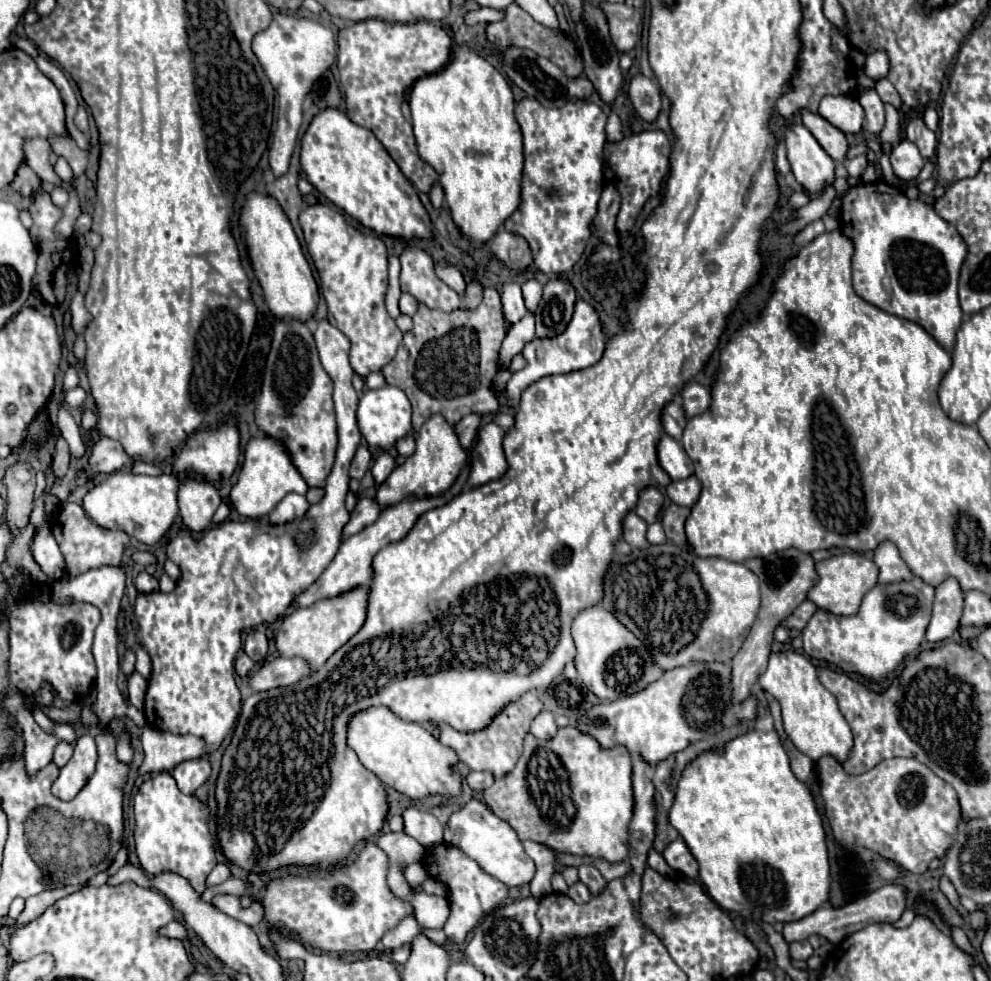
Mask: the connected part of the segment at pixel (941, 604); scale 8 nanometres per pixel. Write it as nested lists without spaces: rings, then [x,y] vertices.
[[[948,577],[944,583],[936,587],[932,619],[926,629],[926,639],[932,643],[948,639],[958,629],[962,609],[964,609],[964,591],[954,577]]]

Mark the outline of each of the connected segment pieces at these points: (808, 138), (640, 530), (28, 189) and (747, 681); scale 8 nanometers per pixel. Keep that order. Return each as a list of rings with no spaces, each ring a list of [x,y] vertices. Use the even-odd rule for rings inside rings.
[[[802,123],[786,125],[782,139],[792,173],[808,193],[820,193],[822,185],[832,183],[834,159],[820,147],[820,143]]]
[[[630,511],[622,519],[622,537],[632,547],[648,547],[648,541],[646,541],[646,523],[634,511]]]
[[[22,161],[20,167],[16,169],[16,175],[14,175],[12,183],[10,183],[10,189],[20,193],[24,199],[30,199],[32,195],[42,191],[42,179],[36,175],[34,169],[28,167],[26,161]]]
[[[786,549],[780,553],[774,553],[764,559],[764,571],[760,575],[760,591],[762,591],[762,605],[758,611],[758,619],[750,629],[750,635],[746,637],[742,649],[732,659],[732,689],[734,689],[734,703],[744,701],[752,687],[758,681],[758,675],[766,671],[768,657],[772,651],[774,641],[774,629],[788,617],[792,611],[806,599],[806,593],[810,587],[818,581],[814,559],[808,553],[802,553],[798,549]]]

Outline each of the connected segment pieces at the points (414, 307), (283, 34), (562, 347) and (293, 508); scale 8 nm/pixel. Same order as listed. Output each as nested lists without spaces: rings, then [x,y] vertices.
[[[402,293],[402,297],[400,297],[400,311],[412,317],[412,315],[418,311],[418,301],[416,301],[412,295]]]
[[[274,9],[272,23],[254,37],[252,51],[256,53],[272,87],[278,93],[278,123],[270,145],[270,167],[274,175],[280,177],[286,173],[290,155],[296,145],[298,129],[302,123],[302,101],[310,93],[314,81],[336,61],[336,37],[330,27],[312,17],[296,17],[294,13]]]
[[[580,299],[576,301],[576,311],[574,311],[574,317],[572,321],[568,323],[566,331],[562,335],[556,335],[552,339],[532,339],[522,355],[526,357],[528,365],[514,373],[512,379],[508,381],[506,385],[506,393],[508,393],[508,405],[510,407],[516,407],[518,401],[520,401],[520,393],[524,387],[528,387],[530,383],[546,377],[546,375],[556,375],[556,373],[570,373],[570,371],[580,371],[580,369],[586,369],[590,365],[596,365],[600,359],[602,359],[602,353],[606,349],[606,335],[602,331],[602,321],[600,321],[600,315],[596,313],[596,309]]]
[[[288,493],[276,507],[274,511],[270,513],[270,521],[272,523],[288,523],[296,517],[302,517],[306,511],[308,511],[310,503],[304,495],[298,495],[298,493]]]

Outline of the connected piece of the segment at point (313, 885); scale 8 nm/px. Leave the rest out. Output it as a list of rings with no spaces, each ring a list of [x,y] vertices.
[[[366,841],[362,851],[356,855],[356,861],[348,861],[336,865],[324,875],[284,875],[268,881],[266,895],[264,895],[264,909],[266,909],[266,923],[288,937],[296,937],[306,947],[316,947],[326,953],[342,953],[342,951],[372,951],[374,945],[382,939],[382,935],[396,927],[404,915],[412,913],[412,905],[406,901],[396,899],[388,885],[386,885],[386,869],[388,859],[384,851],[378,849],[374,841]]]

